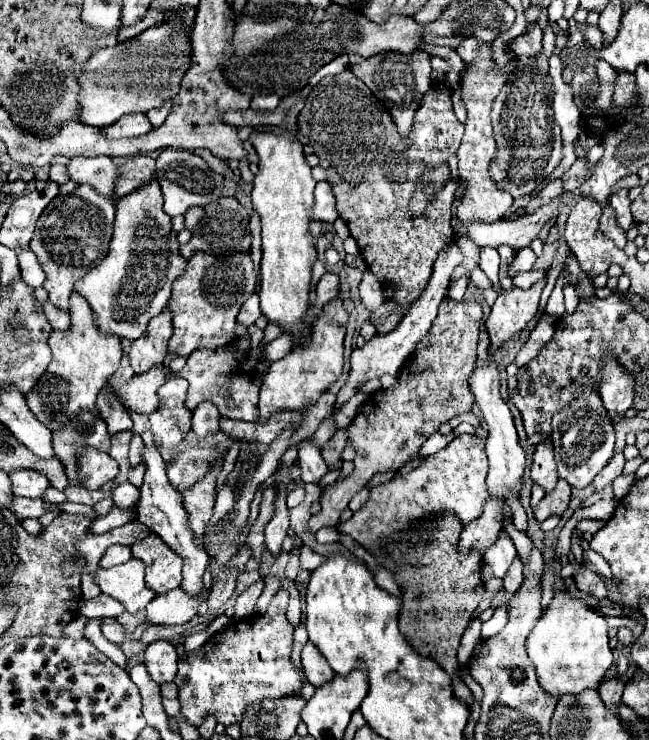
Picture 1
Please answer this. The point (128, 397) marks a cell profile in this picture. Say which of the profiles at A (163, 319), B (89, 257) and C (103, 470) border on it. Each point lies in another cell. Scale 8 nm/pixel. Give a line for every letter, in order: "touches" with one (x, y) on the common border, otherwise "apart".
A: touches (149, 369)
B: apart
C: apart

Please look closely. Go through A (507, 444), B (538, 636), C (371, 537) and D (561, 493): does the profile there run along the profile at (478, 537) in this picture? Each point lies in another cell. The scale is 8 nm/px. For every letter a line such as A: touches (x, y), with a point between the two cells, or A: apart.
A: touches (496, 495)
B: apart
C: touches (480, 514)
D: apart

